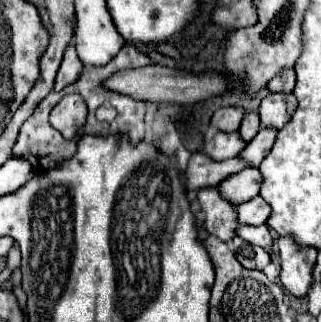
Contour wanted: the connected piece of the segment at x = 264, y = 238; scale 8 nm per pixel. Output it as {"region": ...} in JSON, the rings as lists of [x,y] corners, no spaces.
{"region":[[[238,224],[234,234],[240,236],[240,238],[244,238],[250,244],[266,246],[266,250],[272,248],[272,236],[270,236],[266,224],[262,224],[262,226],[242,226],[242,224]]]}

